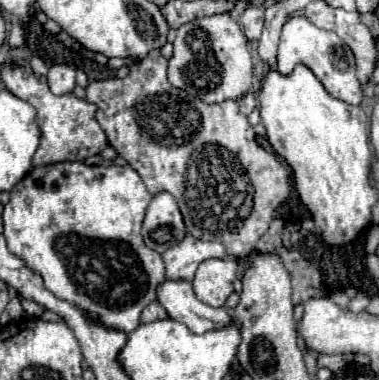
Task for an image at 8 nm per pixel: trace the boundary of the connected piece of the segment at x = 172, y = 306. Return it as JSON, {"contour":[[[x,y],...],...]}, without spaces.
{"contour":[[[164,280],[156,288],[158,302],[164,306],[172,320],[186,324],[194,334],[224,328],[232,322],[232,316],[224,308],[210,308],[202,304],[186,280]]]}

